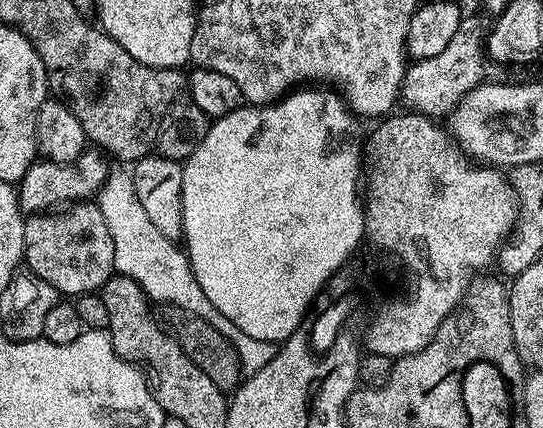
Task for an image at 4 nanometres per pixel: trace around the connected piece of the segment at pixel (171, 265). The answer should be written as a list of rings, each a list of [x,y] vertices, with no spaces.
[[[113,169],[104,181],[104,187],[95,195],[94,201],[106,220],[106,228],[110,228],[110,240],[114,240],[115,273],[125,274],[131,282],[137,282],[153,303],[186,308],[186,312],[202,316],[202,320],[218,328],[218,332],[226,336],[233,334],[236,337],[234,337],[236,357],[245,375],[266,368],[266,364],[274,360],[278,349],[277,343],[254,340],[254,336],[246,336],[246,332],[237,330],[234,323],[226,320],[226,316],[222,316],[218,308],[214,308],[214,304],[206,300],[206,292],[202,292],[194,276],[187,253],[173,239],[162,236],[162,232],[154,228],[150,216],[146,216],[146,211],[138,200],[138,192],[134,192],[131,173],[127,169]]]

